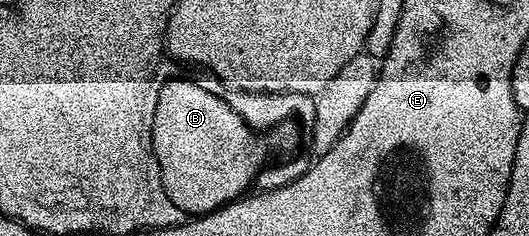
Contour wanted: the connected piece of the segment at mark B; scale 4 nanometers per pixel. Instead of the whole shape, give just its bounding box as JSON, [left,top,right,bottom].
[150,47,296,219]

